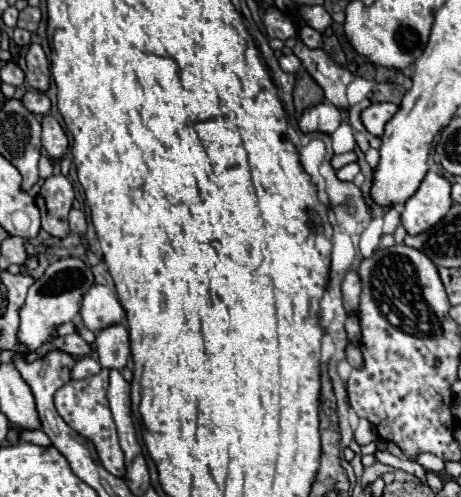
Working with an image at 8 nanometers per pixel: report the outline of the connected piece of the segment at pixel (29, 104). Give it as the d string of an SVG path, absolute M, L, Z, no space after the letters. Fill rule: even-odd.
M35 90L25 92L23 98L21 98L21 102L23 102L23 106L25 106L29 112L33 112L33 114L47 114L49 108L51 108L49 98L47 98L43 92L35 92Z

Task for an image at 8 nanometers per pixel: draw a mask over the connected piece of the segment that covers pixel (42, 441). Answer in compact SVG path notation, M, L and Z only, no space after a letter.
M41 428L21 430L21 432L19 432L19 440L23 440L23 442L33 442L33 444L39 444L39 446L51 446L51 440L47 438L47 434L45 434Z

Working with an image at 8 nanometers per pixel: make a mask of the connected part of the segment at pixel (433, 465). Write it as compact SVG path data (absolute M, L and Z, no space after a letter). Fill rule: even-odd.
M419 454L417 462L427 470L427 472L435 472L435 474L441 474L445 470L445 464L441 458L437 458L435 454Z

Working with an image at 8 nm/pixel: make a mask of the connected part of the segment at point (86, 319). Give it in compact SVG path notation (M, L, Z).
M93 284L81 300L81 318L83 324L95 334L111 324L125 320L125 310L121 308L117 294L103 284Z

